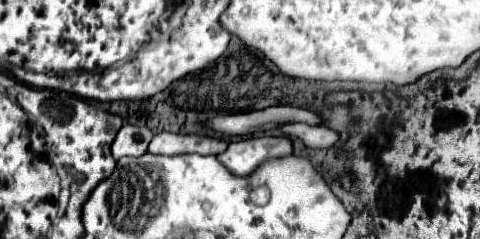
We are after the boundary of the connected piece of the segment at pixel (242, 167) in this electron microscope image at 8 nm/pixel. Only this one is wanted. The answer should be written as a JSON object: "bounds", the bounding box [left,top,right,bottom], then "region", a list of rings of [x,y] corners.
{"bounds":[217,136,293,176],"region":[[[261,136],[261,138],[247,138],[247,140],[231,142],[229,148],[217,158],[229,172],[237,176],[249,176],[263,160],[283,158],[283,156],[289,156],[291,152],[293,152],[291,138]]]}

